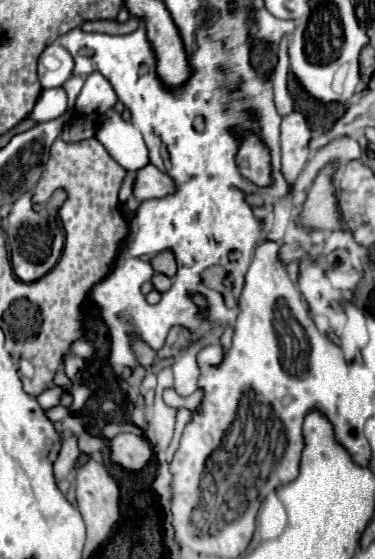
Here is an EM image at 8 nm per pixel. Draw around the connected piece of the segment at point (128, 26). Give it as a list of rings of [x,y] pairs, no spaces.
[[[132,17],[126,23],[116,23],[116,21],[86,21],[82,25],[84,31],[100,31],[100,33],[110,33],[110,35],[124,35],[132,33],[140,25],[140,19]]]

